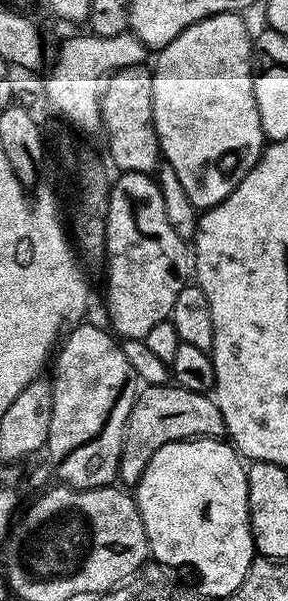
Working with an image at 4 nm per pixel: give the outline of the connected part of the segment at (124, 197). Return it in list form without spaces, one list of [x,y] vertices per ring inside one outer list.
[[[120,172],[117,177],[117,180],[113,179],[110,184],[108,210],[104,217],[104,255],[106,257],[106,265],[108,264],[108,316],[112,319],[112,325],[110,325],[111,331],[117,337],[124,340],[143,340],[146,334],[150,334],[150,330],[154,330],[154,326],[158,326],[158,322],[171,317],[174,310],[174,302],[178,299],[178,294],[182,294],[185,284],[189,283],[190,248],[186,240],[179,237],[174,232],[173,227],[170,226],[169,219],[166,218],[166,209],[163,206],[163,196],[160,193],[160,187],[149,173]]]

